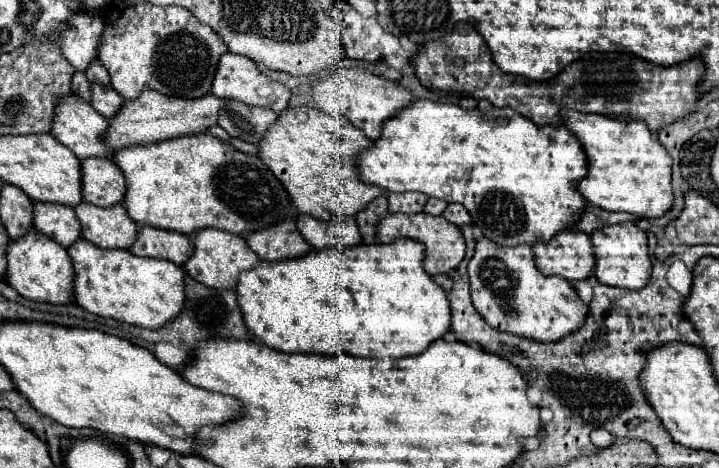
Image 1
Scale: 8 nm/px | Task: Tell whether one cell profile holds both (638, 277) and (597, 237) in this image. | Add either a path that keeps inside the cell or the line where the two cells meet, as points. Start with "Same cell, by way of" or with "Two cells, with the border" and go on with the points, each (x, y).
Same cell, by way of (635, 248), (612, 248)

